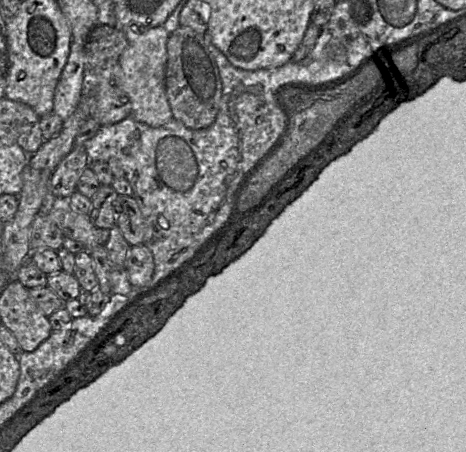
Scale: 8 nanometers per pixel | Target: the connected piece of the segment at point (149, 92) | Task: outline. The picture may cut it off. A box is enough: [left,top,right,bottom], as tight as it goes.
[112,25,173,127]

